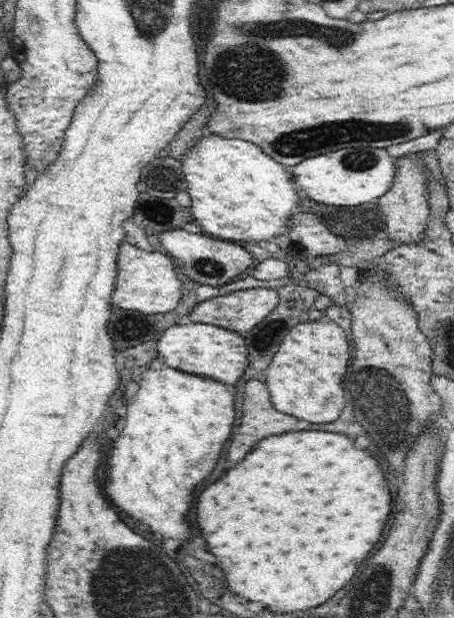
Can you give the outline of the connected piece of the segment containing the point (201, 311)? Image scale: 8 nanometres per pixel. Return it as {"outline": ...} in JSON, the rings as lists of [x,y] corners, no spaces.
{"outline":[[[246,289],[245,291],[232,291],[221,297],[212,297],[207,301],[198,303],[190,314],[191,322],[206,323],[226,330],[244,335],[252,327],[259,325],[272,312],[279,303],[279,294],[276,289]]]}

